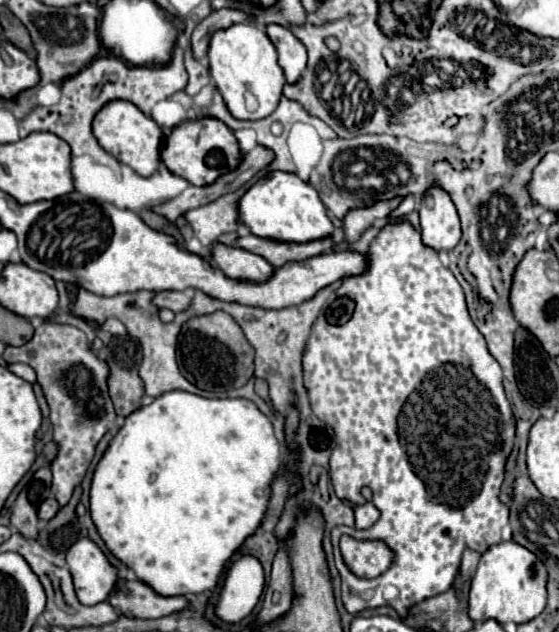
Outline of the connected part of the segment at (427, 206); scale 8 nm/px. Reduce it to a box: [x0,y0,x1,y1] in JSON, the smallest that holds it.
[420,188,460,252]

